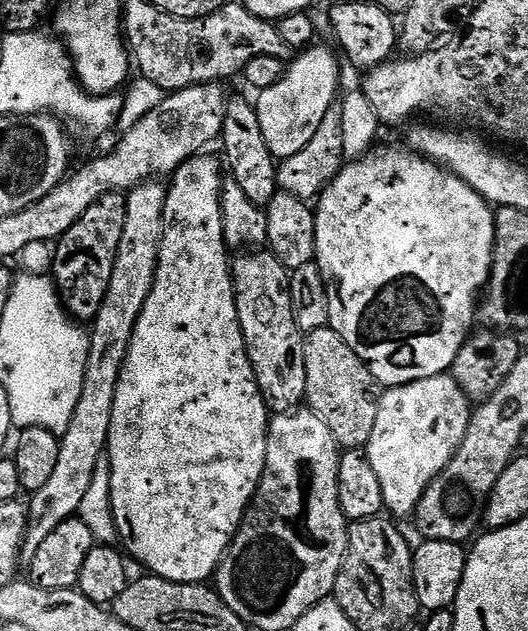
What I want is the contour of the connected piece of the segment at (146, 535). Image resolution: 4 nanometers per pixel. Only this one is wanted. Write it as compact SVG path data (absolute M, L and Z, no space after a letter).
M210 154L192 156L172 173L173 185L168 185L165 193L164 228L161 243L157 250L157 273L153 279L153 288L149 291L147 302L143 302L143 310L135 322L135 330L131 334L129 349L119 374L119 382L115 390L115 406L111 414L107 459L111 474L111 506L113 520L117 524L117 535L129 547L128 555L138 560L154 576L162 576L176 584L205 584L216 573L221 565L225 551L237 533L237 527L249 509L249 501L257 492L261 475L265 469L267 454L267 438L271 408L257 384L257 376L253 372L253 363L249 360L249 352L245 349L243 330L237 313L237 303L233 293L233 274L230 257L225 257L227 245L225 231L221 221L221 189L223 175L217 160Z

